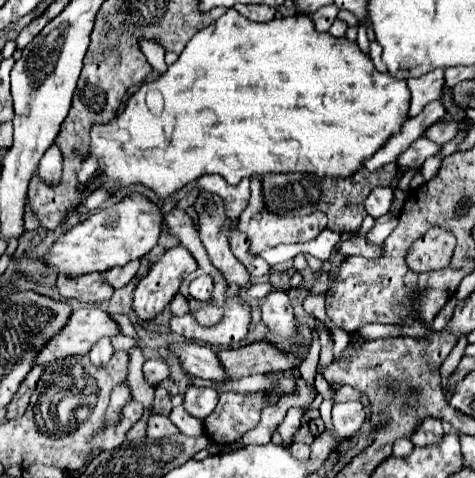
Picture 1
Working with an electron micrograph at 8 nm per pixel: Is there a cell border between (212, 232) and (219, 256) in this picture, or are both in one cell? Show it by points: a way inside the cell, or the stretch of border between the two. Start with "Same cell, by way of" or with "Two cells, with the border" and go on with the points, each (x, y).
Same cell, by way of (214, 244)

